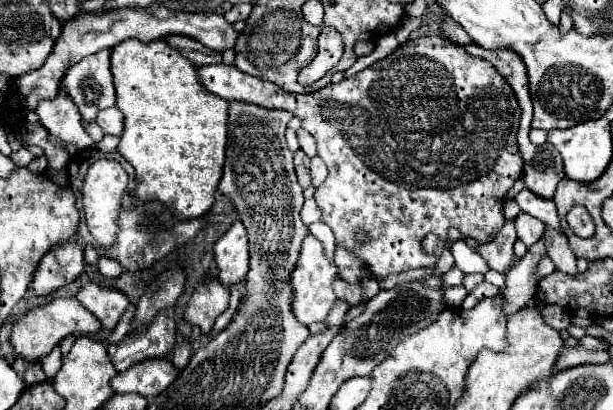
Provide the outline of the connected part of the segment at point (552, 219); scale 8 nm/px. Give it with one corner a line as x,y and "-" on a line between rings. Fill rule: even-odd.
521,190
517,196
515,196
515,202
519,204
521,212
527,212
535,218
539,218
545,226
549,228
555,228
555,230
561,230
561,224
559,224
559,218
557,218
557,210
555,210
555,204
553,200
545,200
545,198
535,198
531,194
531,190

